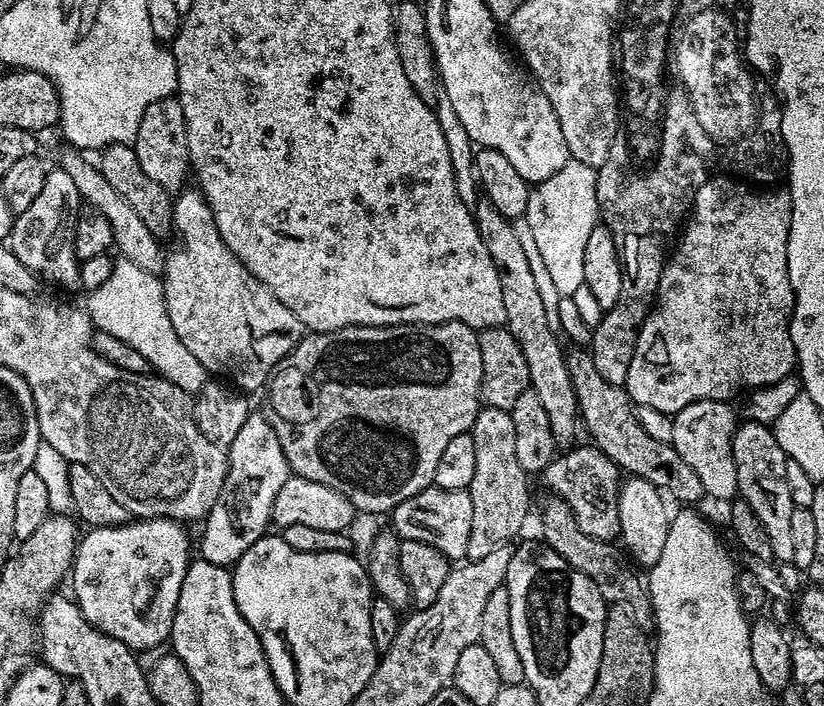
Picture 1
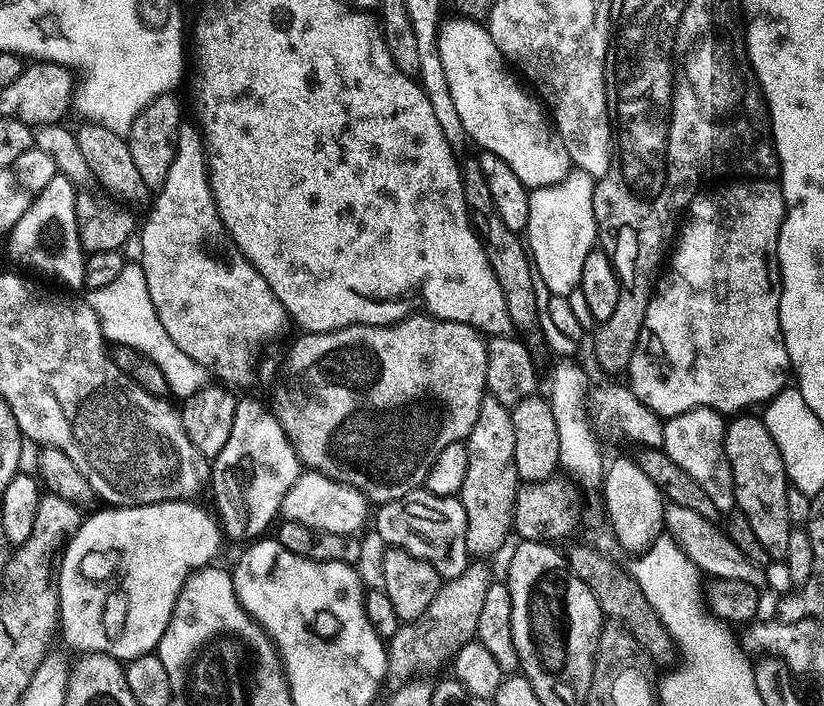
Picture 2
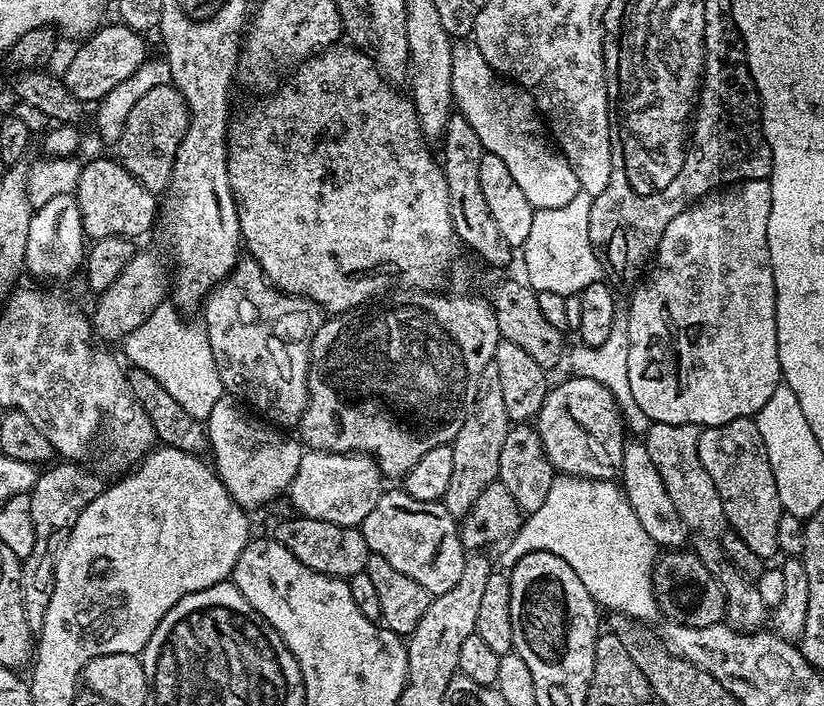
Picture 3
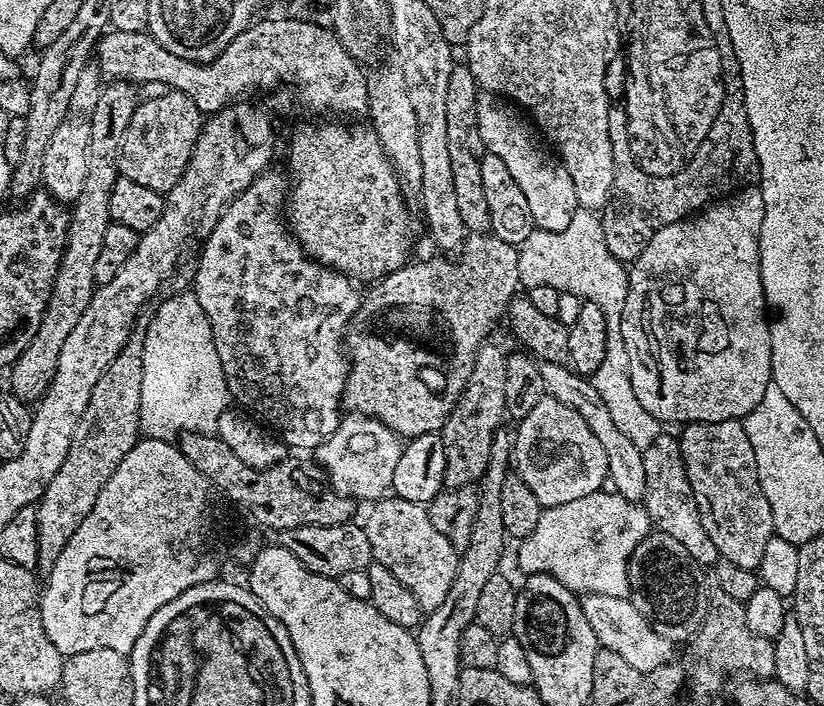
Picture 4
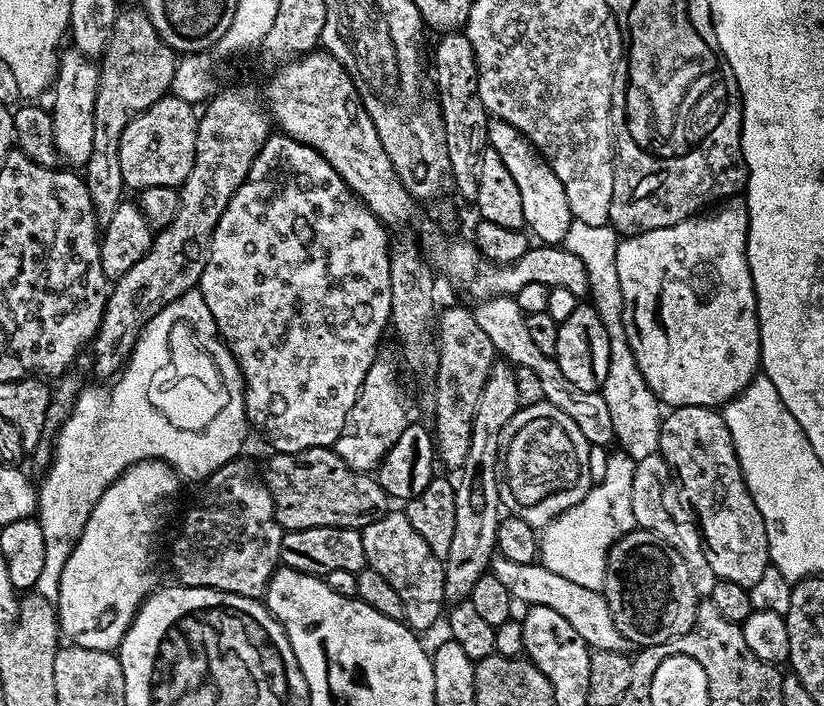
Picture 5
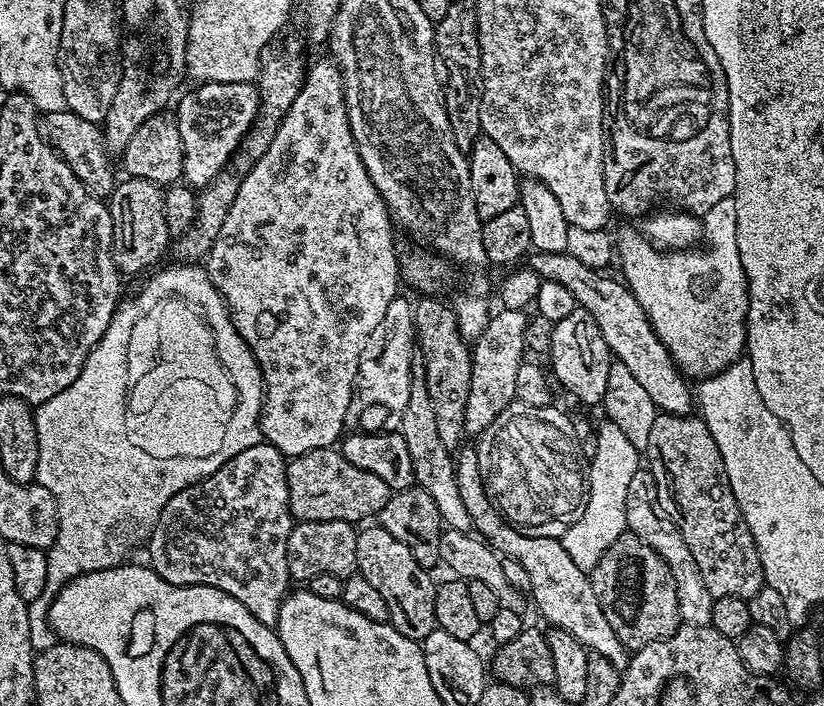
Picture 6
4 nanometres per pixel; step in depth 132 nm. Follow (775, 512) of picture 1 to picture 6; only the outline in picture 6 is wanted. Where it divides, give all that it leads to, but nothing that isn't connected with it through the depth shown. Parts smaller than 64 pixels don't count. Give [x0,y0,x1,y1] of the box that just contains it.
[646,414,765,600]

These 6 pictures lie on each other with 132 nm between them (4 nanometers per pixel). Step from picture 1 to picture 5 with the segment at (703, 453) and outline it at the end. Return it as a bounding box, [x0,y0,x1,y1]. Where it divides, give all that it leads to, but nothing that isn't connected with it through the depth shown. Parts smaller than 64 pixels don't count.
[632,454,717,598]

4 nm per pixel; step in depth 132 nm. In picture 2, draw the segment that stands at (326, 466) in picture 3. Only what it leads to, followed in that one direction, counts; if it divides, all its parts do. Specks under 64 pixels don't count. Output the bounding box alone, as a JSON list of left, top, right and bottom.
[279,471,370,536]

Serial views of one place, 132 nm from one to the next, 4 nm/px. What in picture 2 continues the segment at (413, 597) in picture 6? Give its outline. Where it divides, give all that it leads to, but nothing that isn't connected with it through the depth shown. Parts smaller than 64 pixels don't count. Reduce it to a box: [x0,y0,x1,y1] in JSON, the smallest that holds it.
[374,490,470,580]

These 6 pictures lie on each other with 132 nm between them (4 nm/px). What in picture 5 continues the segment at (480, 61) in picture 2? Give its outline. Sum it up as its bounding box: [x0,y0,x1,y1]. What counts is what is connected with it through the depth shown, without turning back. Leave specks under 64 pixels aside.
[488,119,573,245]

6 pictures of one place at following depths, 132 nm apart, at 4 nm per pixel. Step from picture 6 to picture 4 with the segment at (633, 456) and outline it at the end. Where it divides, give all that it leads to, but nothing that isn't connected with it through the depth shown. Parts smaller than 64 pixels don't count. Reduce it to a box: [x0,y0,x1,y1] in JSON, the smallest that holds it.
[516,491,650,596]

